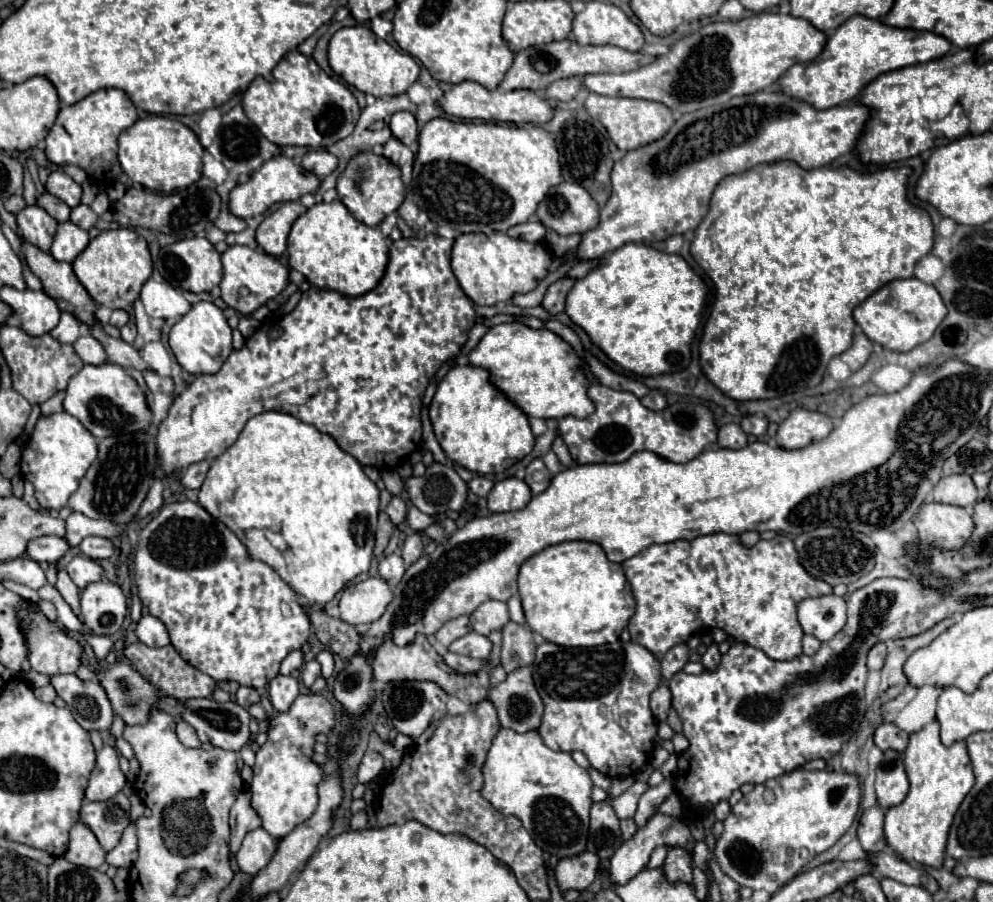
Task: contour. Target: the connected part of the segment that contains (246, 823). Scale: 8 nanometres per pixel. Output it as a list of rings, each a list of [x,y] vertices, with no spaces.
[[[245,790],[245,792],[239,794],[237,802],[231,808],[231,844],[229,844],[229,858],[237,854],[237,850],[241,848],[241,842],[243,842],[245,834],[261,826],[261,820],[255,814],[255,810],[251,810],[251,804],[249,802],[251,802],[251,794]]]

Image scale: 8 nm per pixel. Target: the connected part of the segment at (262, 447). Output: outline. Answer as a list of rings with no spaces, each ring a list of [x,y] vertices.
[[[263,412],[259,416],[253,416],[243,432],[239,434],[237,442],[233,446],[229,446],[221,456],[217,456],[211,462],[211,468],[207,472],[207,478],[203,482],[203,486],[199,488],[199,504],[219,522],[223,522],[247,548],[249,558],[253,560],[261,560],[265,564],[269,564],[297,594],[305,596],[311,602],[317,604],[327,604],[335,598],[335,594],[339,590],[343,590],[347,586],[347,582],[351,582],[355,576],[359,576],[361,572],[369,570],[371,558],[373,558],[373,544],[375,544],[375,528],[377,528],[377,514],[379,514],[379,490],[377,486],[365,476],[363,468],[359,466],[359,462],[355,462],[355,458],[351,458],[351,454],[343,452],[337,442],[315,430],[315,426],[305,424],[301,420],[297,420],[291,414],[283,414],[283,412]]]

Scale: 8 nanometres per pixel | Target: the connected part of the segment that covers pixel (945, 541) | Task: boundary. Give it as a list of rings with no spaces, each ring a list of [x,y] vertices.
[[[925,504],[913,522],[921,542],[941,552],[961,550],[975,528],[973,516],[965,508],[947,504]]]

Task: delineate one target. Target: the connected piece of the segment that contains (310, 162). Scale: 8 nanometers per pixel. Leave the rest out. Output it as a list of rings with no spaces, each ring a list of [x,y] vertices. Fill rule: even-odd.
[[[309,150],[303,160],[301,160],[301,166],[315,174],[317,178],[325,178],[329,176],[335,168],[337,168],[337,158],[329,152],[323,152],[323,150]]]

